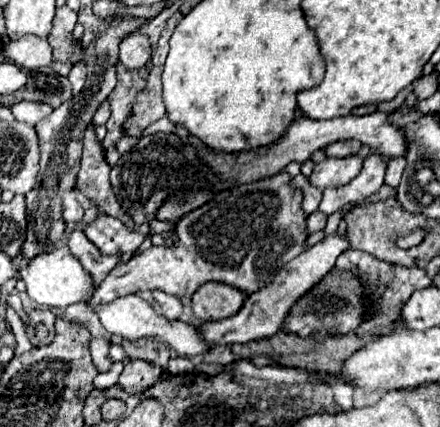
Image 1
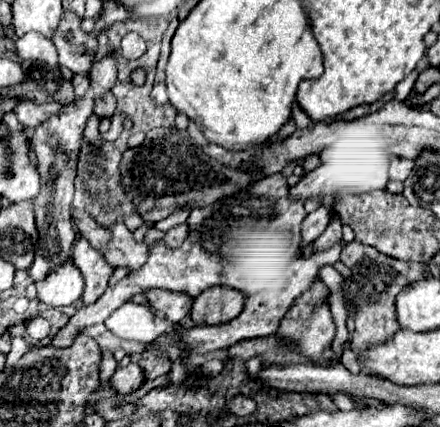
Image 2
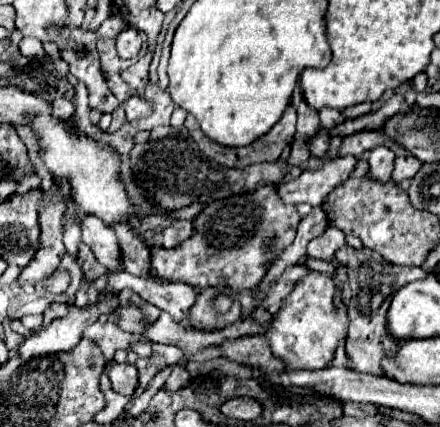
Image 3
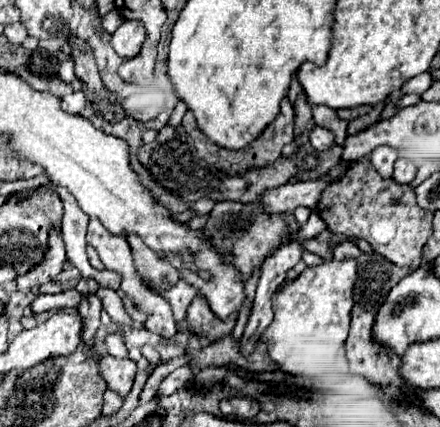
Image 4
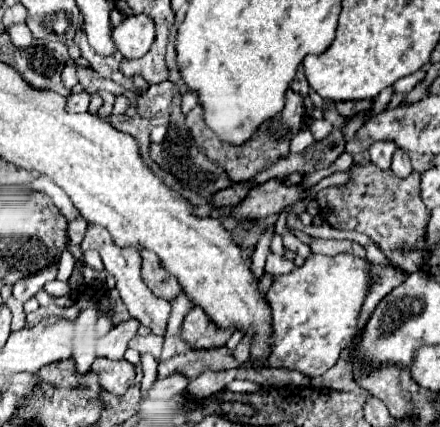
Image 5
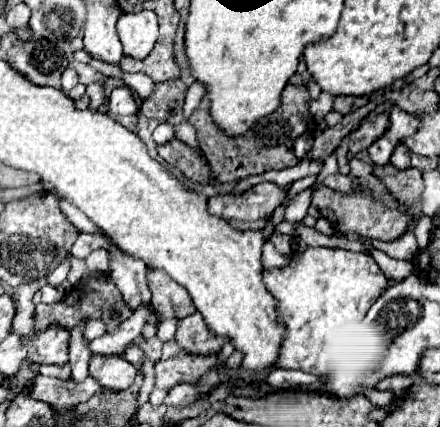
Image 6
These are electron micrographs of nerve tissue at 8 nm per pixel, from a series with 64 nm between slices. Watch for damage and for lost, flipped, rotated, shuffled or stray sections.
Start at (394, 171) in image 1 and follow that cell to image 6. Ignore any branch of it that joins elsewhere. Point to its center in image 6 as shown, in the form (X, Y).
(401, 158)

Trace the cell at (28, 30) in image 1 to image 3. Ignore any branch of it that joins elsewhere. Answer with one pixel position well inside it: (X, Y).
(40, 12)

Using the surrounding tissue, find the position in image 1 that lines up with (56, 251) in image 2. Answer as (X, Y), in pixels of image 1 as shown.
(48, 244)

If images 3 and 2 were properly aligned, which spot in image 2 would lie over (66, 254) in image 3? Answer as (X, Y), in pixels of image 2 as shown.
(71, 260)

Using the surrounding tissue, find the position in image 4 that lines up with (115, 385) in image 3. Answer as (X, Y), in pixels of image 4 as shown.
(116, 382)

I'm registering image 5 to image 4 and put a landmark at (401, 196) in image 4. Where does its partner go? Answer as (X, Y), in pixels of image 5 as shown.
(400, 194)

